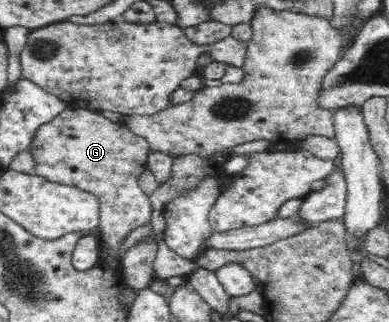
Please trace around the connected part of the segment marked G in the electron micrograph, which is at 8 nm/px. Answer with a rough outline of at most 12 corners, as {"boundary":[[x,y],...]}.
{"boundary":[[66,108],[31,143],[34,173],[99,197],[103,259],[154,211],[149,143]]}

